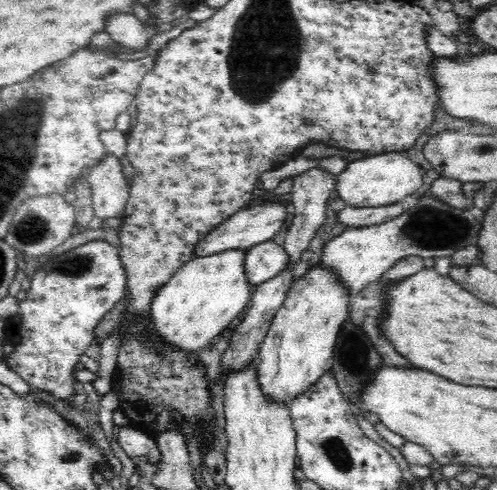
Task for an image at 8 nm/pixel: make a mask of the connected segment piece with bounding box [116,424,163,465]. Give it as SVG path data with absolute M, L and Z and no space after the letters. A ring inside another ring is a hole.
M135 426L122 427L116 440L130 458L144 458L155 465L163 459L155 439Z

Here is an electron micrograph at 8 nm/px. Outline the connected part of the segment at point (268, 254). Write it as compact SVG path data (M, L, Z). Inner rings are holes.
M273 240L248 247L244 258L248 282L259 285L287 269L289 254Z

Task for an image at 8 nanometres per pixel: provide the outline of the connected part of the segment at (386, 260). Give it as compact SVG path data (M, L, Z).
M430 192L425 197L412 199L400 216L386 220L380 226L350 228L322 246L319 264L335 272L339 281L348 289L349 296L356 296L400 260L410 256L421 258L446 257L451 259L461 248L476 245L479 239L480 220L476 220L469 208L456 208L434 198Z

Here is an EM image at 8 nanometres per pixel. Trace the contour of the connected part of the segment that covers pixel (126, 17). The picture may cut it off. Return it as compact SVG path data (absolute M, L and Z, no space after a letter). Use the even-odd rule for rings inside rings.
M110 14L110 22L106 24L106 32L114 38L114 41L138 52L146 49L150 45L154 30L152 27L145 27L144 24L132 16L132 14Z

